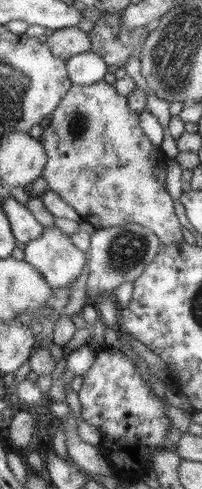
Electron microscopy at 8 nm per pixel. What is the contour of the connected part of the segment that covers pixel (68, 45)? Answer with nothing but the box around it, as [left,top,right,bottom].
[46,27,91,61]

